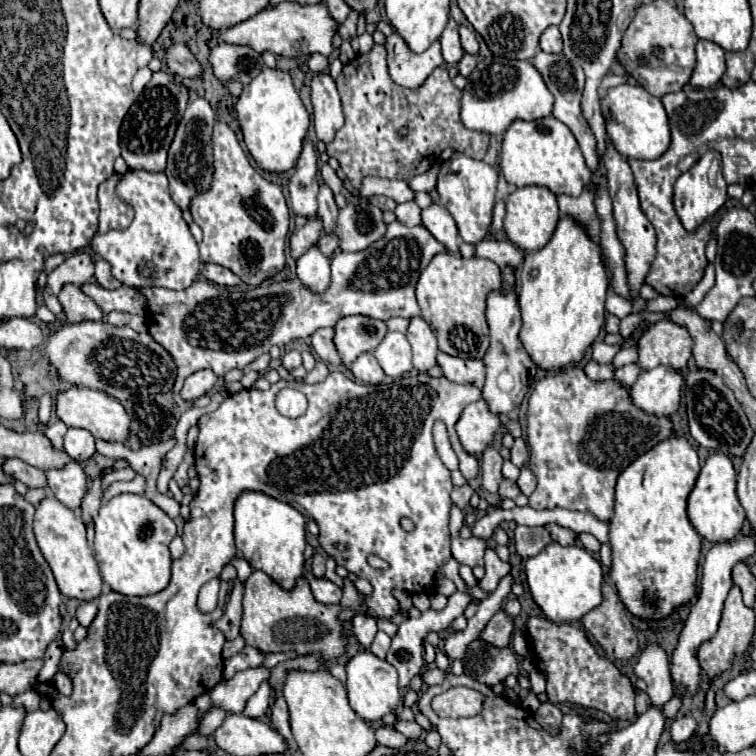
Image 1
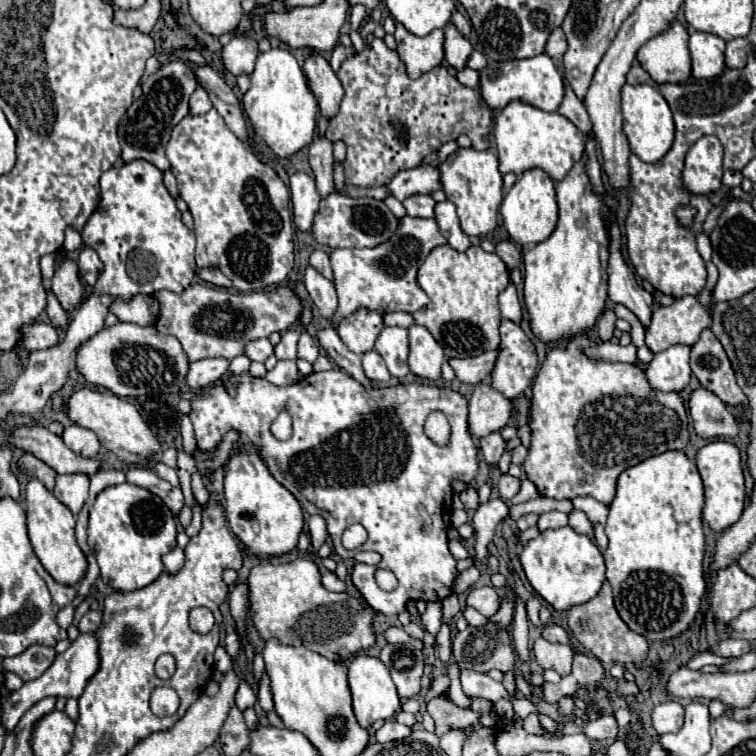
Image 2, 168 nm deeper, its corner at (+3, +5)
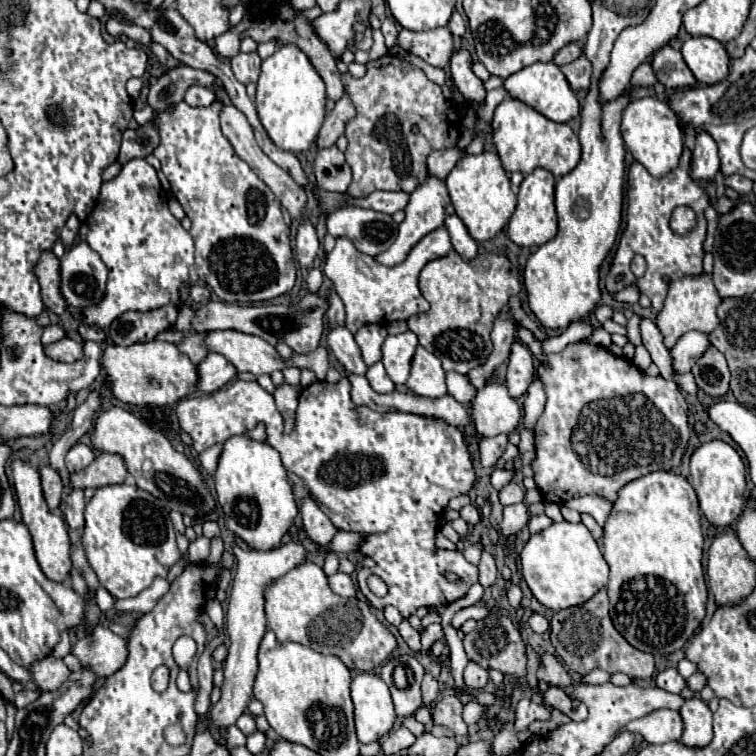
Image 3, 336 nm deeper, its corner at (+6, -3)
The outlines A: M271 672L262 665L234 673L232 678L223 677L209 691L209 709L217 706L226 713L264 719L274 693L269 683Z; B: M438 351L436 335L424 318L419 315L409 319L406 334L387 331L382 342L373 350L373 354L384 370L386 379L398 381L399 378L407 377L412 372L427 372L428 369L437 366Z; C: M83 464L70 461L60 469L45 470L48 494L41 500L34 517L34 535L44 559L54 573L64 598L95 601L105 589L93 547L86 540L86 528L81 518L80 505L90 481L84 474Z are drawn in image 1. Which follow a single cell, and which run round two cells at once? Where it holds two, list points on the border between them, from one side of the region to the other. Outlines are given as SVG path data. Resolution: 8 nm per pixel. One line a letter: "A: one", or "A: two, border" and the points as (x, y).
A: two, border (268, 683), (264, 681), (259, 686), (247, 700), (241, 713)
B: two, border (405, 334), (411, 350), (411, 361), (414, 371)
C: two, border (48, 494), (53, 494), (65, 505), (77, 512)

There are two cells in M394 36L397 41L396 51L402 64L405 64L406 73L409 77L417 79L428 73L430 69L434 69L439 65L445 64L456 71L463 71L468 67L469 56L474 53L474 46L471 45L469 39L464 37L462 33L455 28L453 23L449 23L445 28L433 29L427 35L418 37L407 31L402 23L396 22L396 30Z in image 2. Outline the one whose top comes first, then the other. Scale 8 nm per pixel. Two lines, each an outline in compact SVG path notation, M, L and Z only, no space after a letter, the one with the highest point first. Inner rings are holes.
M396 22L394 36L396 51L402 64L405 64L409 77L417 79L439 65L445 64L444 28L433 29L427 35L418 37L407 31L402 23Z
M453 23L446 25L444 33L445 65L454 67L457 72L463 71L468 67L469 56L474 53L474 46L455 28Z

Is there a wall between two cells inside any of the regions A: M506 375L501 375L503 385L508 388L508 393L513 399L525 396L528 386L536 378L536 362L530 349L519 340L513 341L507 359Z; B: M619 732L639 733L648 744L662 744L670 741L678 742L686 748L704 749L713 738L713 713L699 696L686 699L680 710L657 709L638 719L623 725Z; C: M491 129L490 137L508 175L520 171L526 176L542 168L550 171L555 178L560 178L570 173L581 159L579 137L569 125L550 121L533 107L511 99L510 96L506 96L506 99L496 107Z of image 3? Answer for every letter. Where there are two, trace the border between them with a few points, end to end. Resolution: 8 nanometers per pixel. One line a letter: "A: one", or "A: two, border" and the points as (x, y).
A: one
B: two, border (679, 710), (683, 728), (678, 741)
C: one

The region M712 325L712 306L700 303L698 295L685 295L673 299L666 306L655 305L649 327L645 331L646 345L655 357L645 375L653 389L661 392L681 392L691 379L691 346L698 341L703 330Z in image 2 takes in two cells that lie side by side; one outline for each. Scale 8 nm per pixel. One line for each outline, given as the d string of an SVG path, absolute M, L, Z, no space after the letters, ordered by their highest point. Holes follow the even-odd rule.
M685 295L685 297L673 299L666 306L655 305L650 325L645 331L646 345L654 354L669 349L672 345L692 346L698 341L702 331L710 328L711 325L712 306L701 304L698 295Z
M672 345L655 354L645 375L653 389L661 392L681 392L691 379L691 346Z

